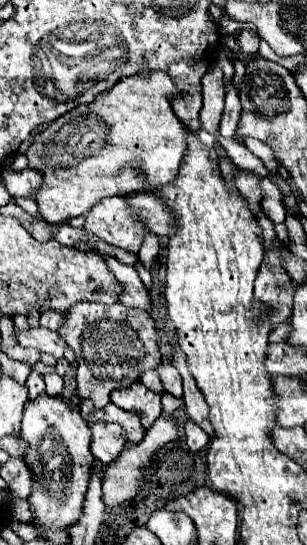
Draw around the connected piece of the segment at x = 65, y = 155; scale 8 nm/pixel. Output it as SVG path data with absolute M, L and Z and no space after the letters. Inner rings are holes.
M163 72L123 78L91 104L77 106L37 134L25 156L29 168L43 174L43 184L33 194L39 216L47 224L59 224L87 214L101 198L173 182L189 132L173 114L169 98L175 94L179 94L175 84ZM129 162L139 162L143 174L129 168Z

